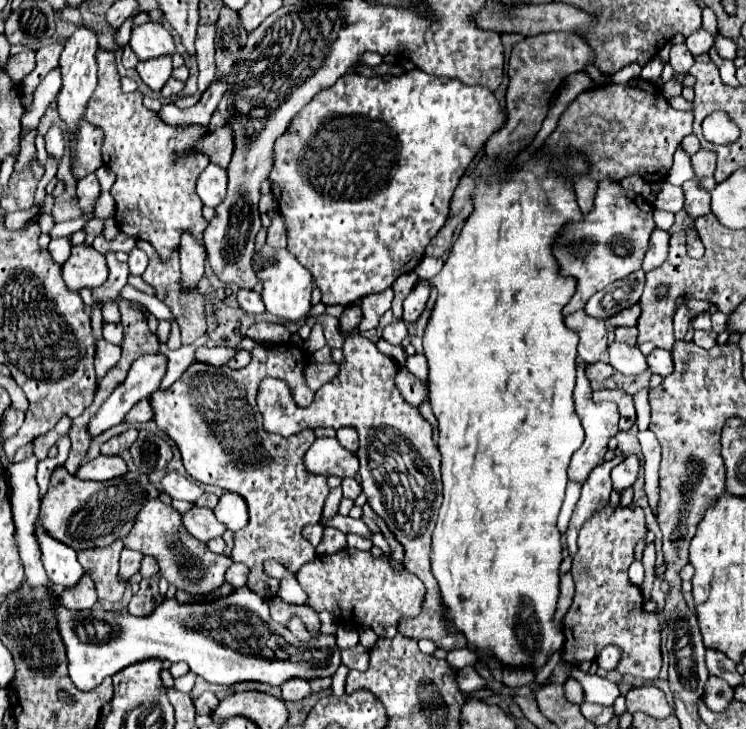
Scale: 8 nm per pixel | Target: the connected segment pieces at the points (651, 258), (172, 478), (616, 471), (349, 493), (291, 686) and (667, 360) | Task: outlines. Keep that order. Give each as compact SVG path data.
M656 228L652 232L650 248L648 248L642 263L642 269L646 273L658 268L666 260L666 256L668 256L668 240L670 240L670 234L666 230Z
M168 472L162 480L162 486L164 492L168 492L172 498L186 500L186 502L196 502L204 492L196 482L188 480L186 476L180 476L178 472Z
M628 456L616 468L612 468L612 488L618 492L630 488L638 476L638 466L640 466L638 458Z
M344 478L342 480L342 492L344 492L344 498L356 500L362 494L362 486L356 478Z
M298 678L286 680L286 684L282 684L280 688L282 688L282 698L284 700L300 700L300 698L310 694L308 680L298 680Z
M654 348L648 354L648 366L650 366L652 374L660 374L660 376L668 376L672 372L672 368L674 368L670 352L668 350L660 350L660 348Z

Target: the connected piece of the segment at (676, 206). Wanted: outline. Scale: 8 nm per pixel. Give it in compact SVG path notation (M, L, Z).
M668 180L660 182L660 192L656 194L656 204L666 212L678 212L684 206L684 194L680 186L670 184Z

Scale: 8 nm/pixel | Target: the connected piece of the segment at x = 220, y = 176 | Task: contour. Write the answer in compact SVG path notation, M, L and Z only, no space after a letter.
M208 164L198 178L196 192L204 206L216 208L226 196L226 170L216 164Z

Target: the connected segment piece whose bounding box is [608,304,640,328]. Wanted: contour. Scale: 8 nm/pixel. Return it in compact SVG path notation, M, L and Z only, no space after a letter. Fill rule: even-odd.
M634 304L634 306L618 312L616 316L612 316L612 318L608 320L608 324L614 326L614 328L616 328L616 326L636 326L638 316L640 316L640 306Z

